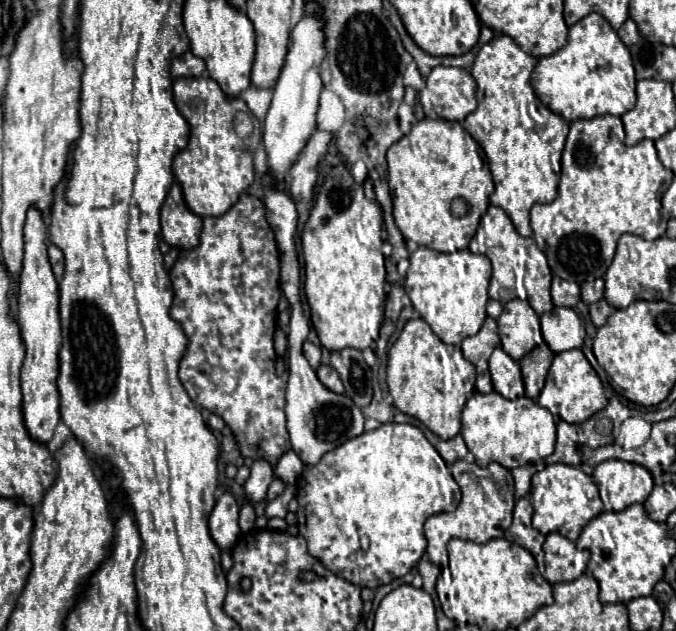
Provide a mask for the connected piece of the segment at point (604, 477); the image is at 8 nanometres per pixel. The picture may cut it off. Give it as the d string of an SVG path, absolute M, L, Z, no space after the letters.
M609 459L595 467L593 479L603 501L604 511L619 512L633 503L643 503L653 491L651 473L629 461Z

